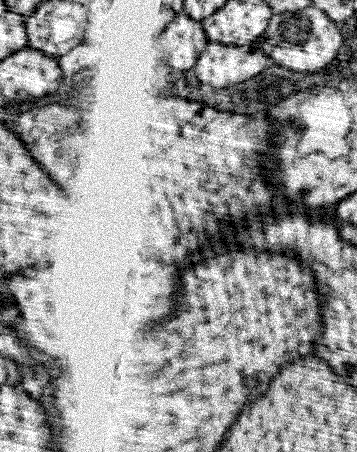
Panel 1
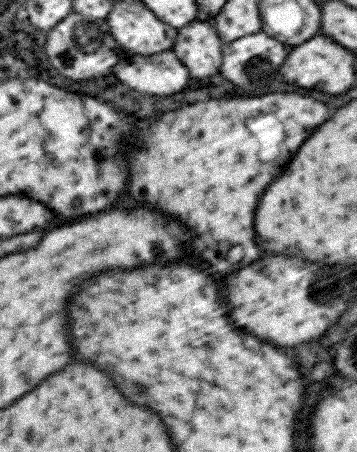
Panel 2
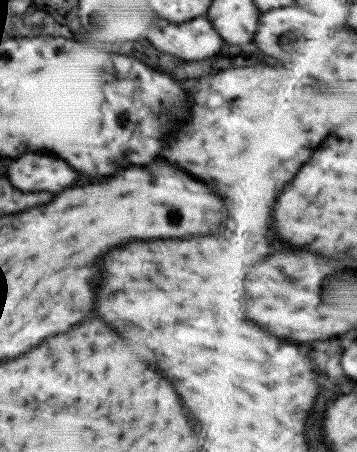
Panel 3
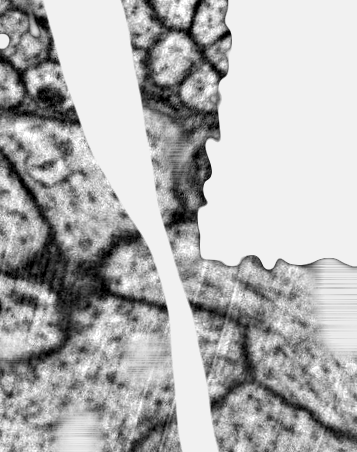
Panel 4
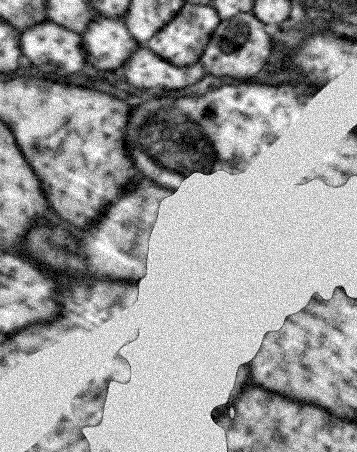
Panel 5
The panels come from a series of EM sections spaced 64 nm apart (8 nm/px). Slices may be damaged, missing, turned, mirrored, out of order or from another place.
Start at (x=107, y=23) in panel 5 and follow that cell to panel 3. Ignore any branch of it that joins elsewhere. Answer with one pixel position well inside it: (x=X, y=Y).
(x=234, y=17)

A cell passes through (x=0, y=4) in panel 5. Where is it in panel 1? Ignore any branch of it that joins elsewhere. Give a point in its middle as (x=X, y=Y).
(x=57, y=26)

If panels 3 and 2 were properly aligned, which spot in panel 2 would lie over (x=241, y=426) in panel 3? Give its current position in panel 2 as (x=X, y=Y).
(x=246, y=432)

